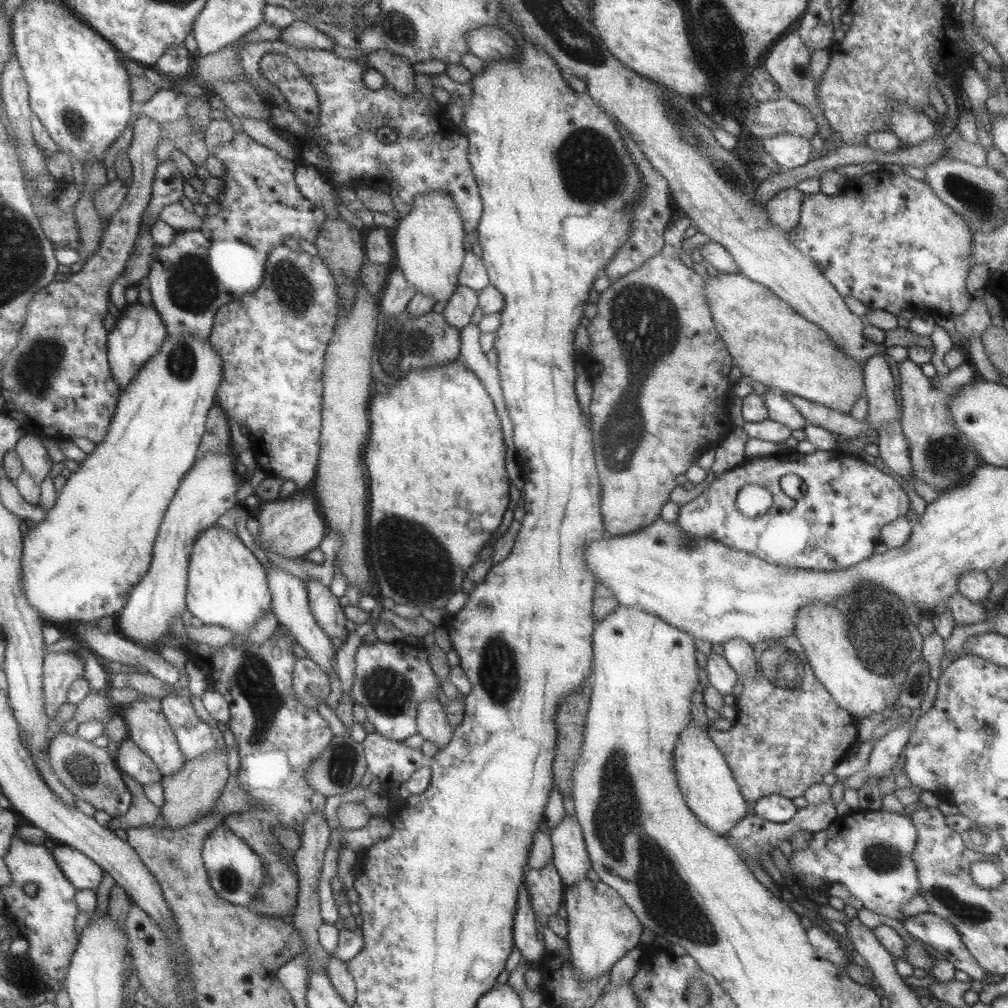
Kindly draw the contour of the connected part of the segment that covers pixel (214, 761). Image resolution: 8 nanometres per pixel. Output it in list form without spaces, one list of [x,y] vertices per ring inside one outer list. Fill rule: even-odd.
[[[228,748],[217,749],[212,755],[204,755],[200,758],[187,761],[184,766],[172,776],[161,777],[164,789],[164,804],[161,806],[161,816],[165,822],[165,828],[176,830],[184,828],[197,821],[203,812],[212,809],[215,802],[222,794],[226,786],[230,772],[228,771]]]

